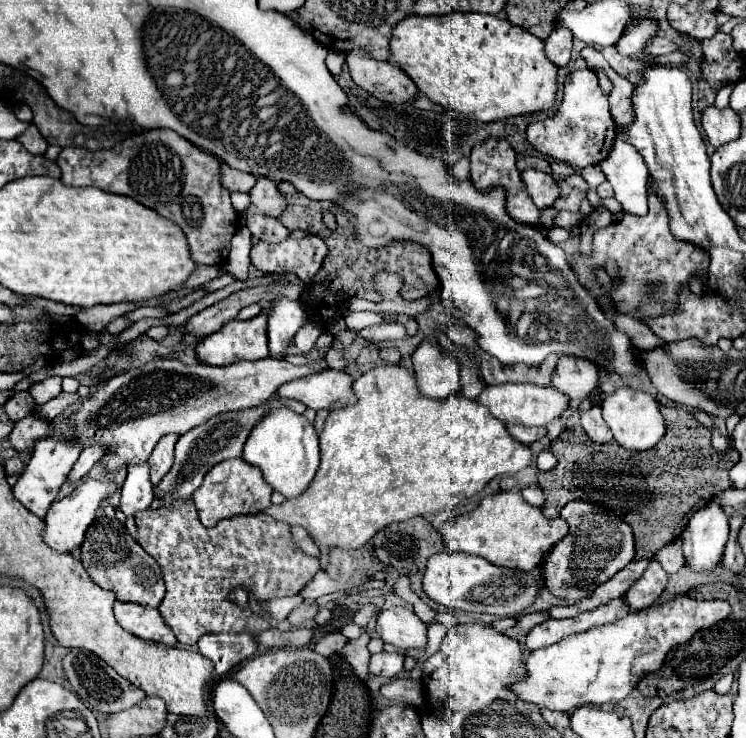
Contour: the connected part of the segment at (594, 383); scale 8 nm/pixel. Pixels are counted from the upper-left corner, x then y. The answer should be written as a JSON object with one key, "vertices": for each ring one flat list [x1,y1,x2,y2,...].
{"vertices":[[561,356,553,372,553,386,573,400,583,400,599,386,599,368,587,358]]}

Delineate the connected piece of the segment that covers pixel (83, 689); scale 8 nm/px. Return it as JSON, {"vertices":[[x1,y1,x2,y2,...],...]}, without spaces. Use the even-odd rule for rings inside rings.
{"vertices":[[71,648,69,654,63,660,63,670,73,686,73,690,95,710,103,712,103,714,113,714,113,712,121,712,127,710,131,706,135,706,137,702,141,702,147,694,137,688,135,684,131,684,129,680,125,680,123,676,119,676,107,662,103,662,99,656,95,656,93,652,87,652,83,648]]}

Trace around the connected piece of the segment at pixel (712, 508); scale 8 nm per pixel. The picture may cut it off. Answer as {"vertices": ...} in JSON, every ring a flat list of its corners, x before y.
{"vertices":[[709,502,699,508,685,532,681,534,683,552,693,570,713,570,723,556,725,542,729,538,729,518,725,516,721,504]]}

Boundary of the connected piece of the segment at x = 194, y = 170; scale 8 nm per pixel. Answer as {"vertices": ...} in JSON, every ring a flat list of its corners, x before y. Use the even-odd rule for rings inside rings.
{"vertices":[[149,130,131,136,113,150,91,152,85,148,63,148,57,164,65,186,97,186,105,192,123,194,175,222,187,236,191,258,197,264,221,264,233,232,239,228,229,192,219,182,219,160,173,130]]}

